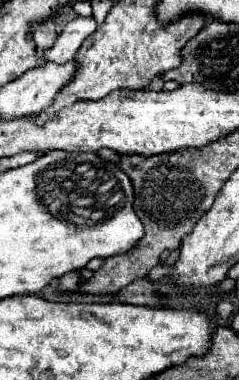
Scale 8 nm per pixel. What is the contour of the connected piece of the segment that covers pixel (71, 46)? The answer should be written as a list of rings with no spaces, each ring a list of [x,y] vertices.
[[[77,17],[73,21],[69,21],[61,35],[57,35],[55,43],[51,49],[47,49],[43,53],[43,59],[45,61],[53,61],[53,63],[67,63],[67,61],[73,61],[77,49],[81,47],[81,43],[97,29],[97,23],[93,17]]]

